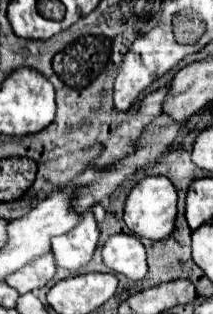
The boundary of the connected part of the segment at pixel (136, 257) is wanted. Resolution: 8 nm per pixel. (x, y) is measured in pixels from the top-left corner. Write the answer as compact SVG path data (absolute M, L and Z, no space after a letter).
M113 235L103 245L103 263L113 273L121 273L133 281L139 281L147 275L145 247L133 235Z

